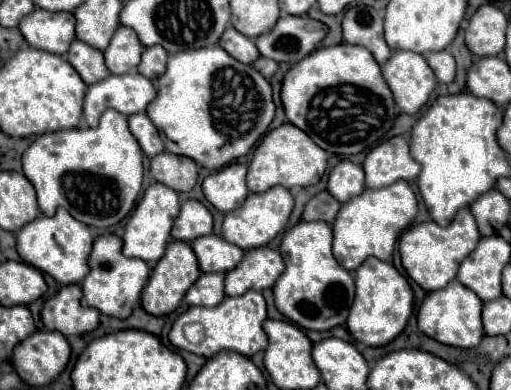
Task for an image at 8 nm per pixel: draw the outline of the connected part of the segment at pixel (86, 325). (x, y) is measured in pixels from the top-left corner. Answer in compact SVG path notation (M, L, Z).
M77 284L61 286L59 292L43 304L41 318L47 330L59 330L65 336L87 334L99 326L99 310L81 306L81 288Z

